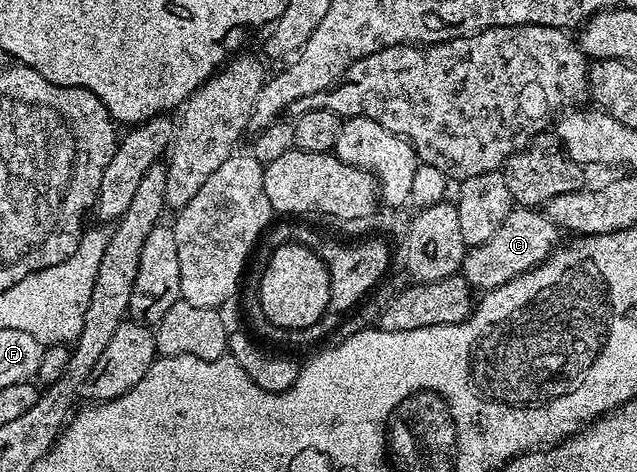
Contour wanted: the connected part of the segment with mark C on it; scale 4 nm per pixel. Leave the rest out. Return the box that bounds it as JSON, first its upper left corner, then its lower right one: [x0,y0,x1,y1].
[459,208,561,291]

